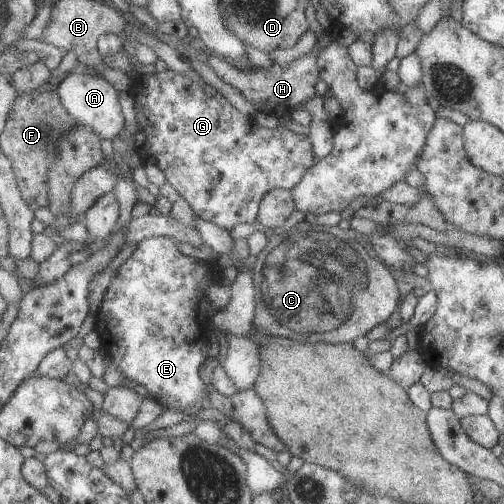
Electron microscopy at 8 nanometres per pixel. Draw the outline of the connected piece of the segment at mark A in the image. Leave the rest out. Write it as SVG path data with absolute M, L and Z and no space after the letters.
M74 70L54 84L54 87L61 98L62 104L78 121L78 124L85 126L89 130L93 130L103 140L113 141L119 137L126 123L123 110L121 110L119 91L102 75L93 76L93 74L85 74L83 71Z

